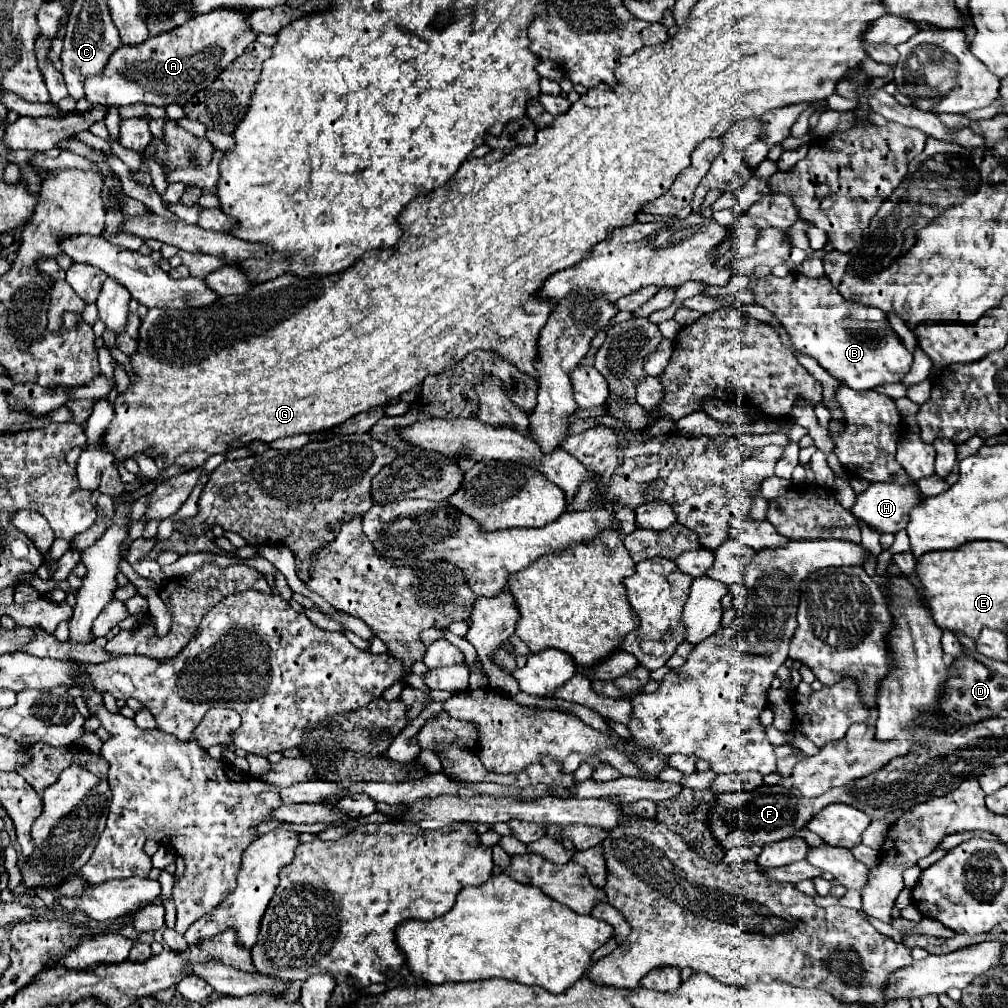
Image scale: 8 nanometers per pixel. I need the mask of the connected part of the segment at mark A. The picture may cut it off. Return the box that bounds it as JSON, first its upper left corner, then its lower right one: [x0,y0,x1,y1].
[86,11,256,107]

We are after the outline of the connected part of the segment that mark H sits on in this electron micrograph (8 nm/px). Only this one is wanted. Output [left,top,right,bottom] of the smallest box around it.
[852,483,918,533]

